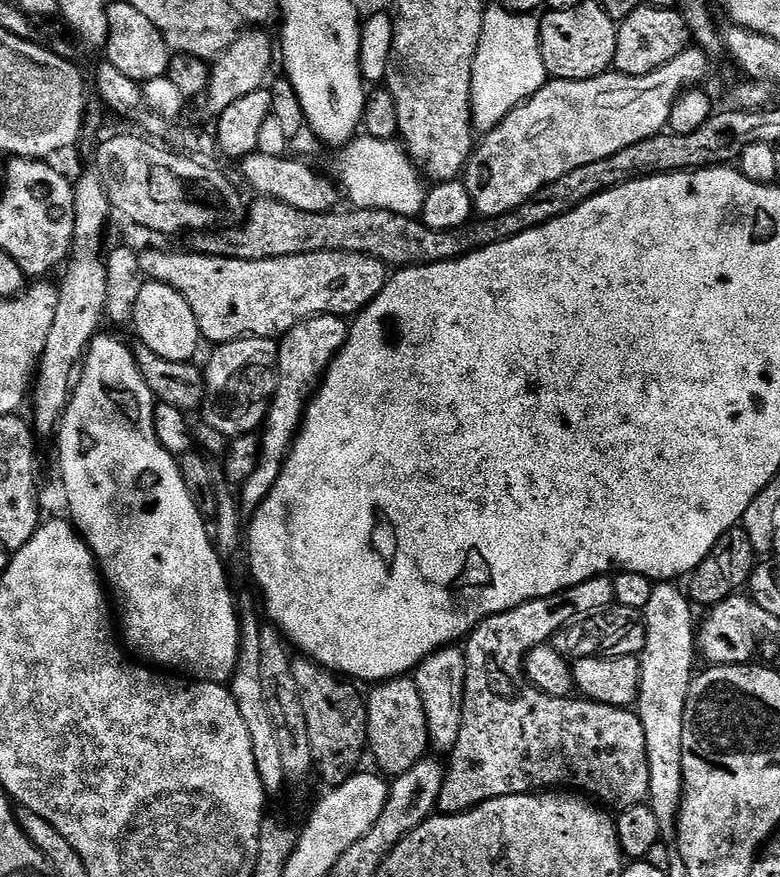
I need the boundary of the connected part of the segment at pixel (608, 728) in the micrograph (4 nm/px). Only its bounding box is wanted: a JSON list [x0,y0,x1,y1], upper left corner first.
[438,574,650,815]

